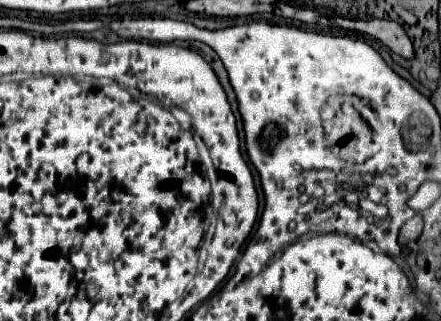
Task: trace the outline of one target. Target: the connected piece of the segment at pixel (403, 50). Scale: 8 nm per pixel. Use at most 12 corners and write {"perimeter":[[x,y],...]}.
{"perimeter":[[353,20],[352,31],[383,41],[393,53],[413,57],[413,45],[395,21]]}

